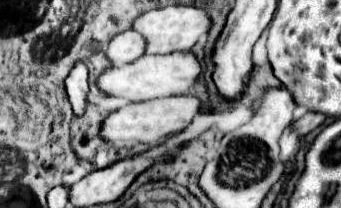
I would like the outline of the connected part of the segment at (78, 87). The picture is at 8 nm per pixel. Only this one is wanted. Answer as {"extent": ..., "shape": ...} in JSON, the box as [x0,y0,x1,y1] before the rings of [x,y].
{"extent":[65,62,89,116],"shape":[[[83,62],[75,64],[75,68],[71,70],[71,74],[65,80],[65,88],[73,106],[73,114],[75,116],[83,116],[85,112],[85,104],[87,104],[87,92],[89,92],[89,84],[87,84],[87,66]]]}

